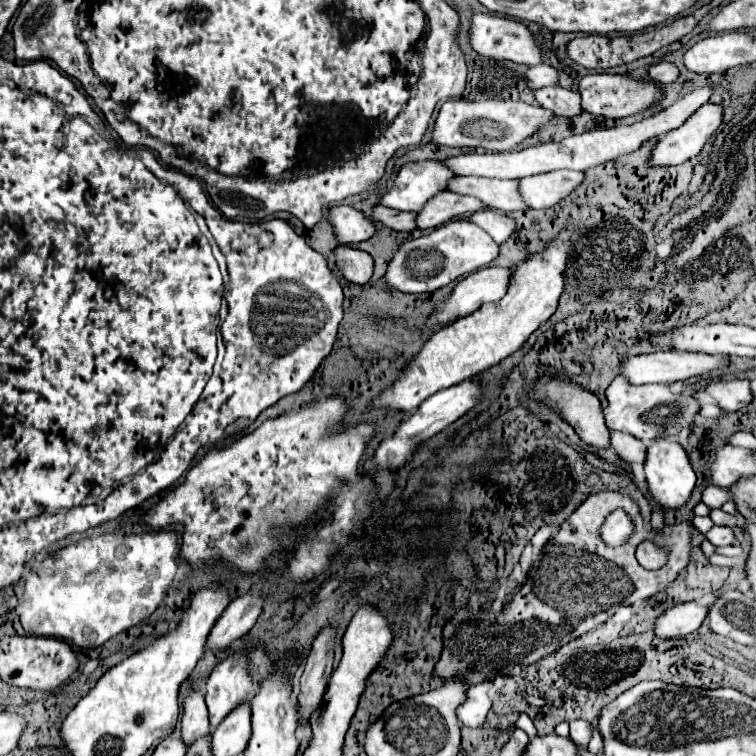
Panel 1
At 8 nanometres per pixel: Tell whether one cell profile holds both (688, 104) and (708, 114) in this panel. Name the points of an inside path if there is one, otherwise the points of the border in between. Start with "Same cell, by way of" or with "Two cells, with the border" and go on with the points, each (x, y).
Two cells, with the border (657, 139), (666, 132), (682, 126), (698, 108), (701, 108), (710, 101)

